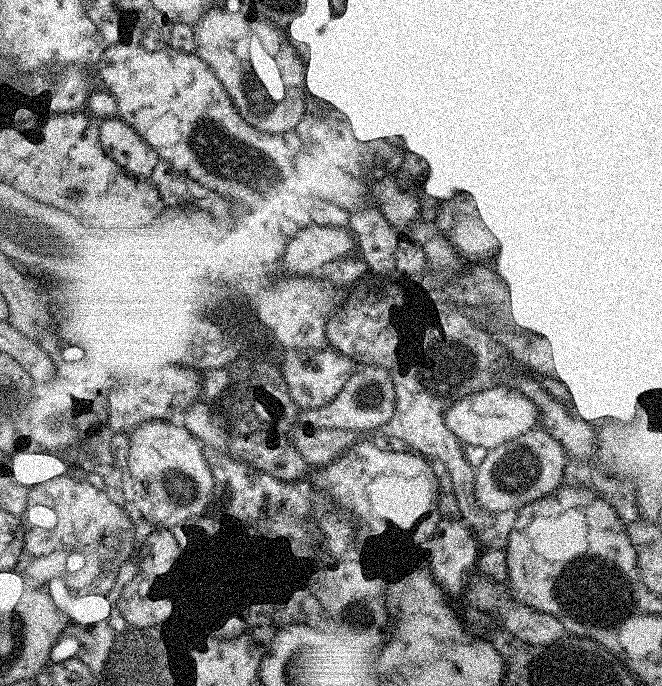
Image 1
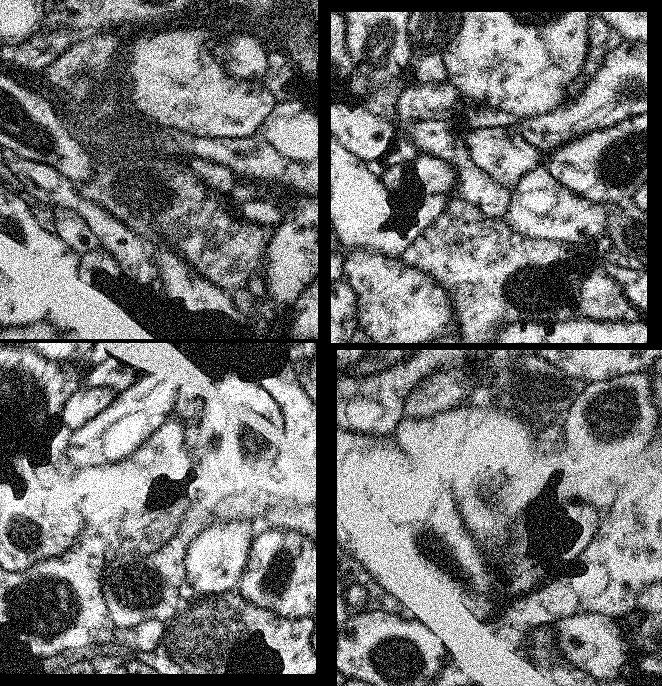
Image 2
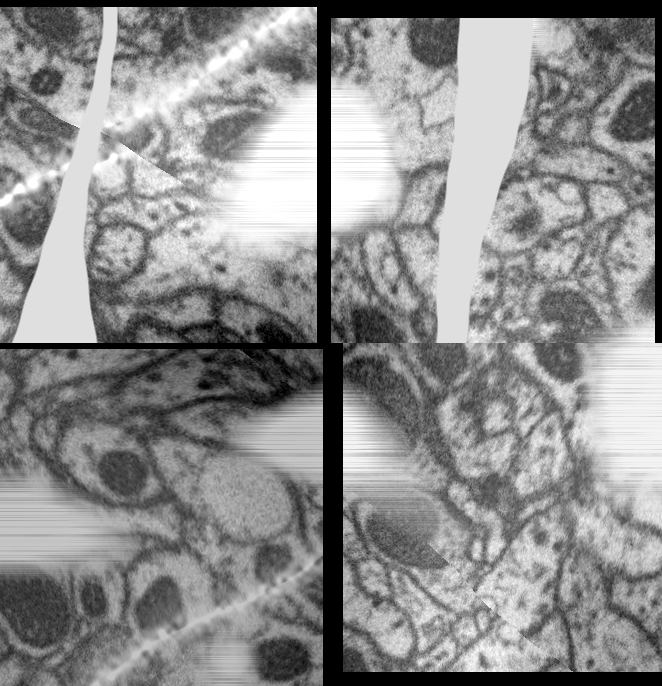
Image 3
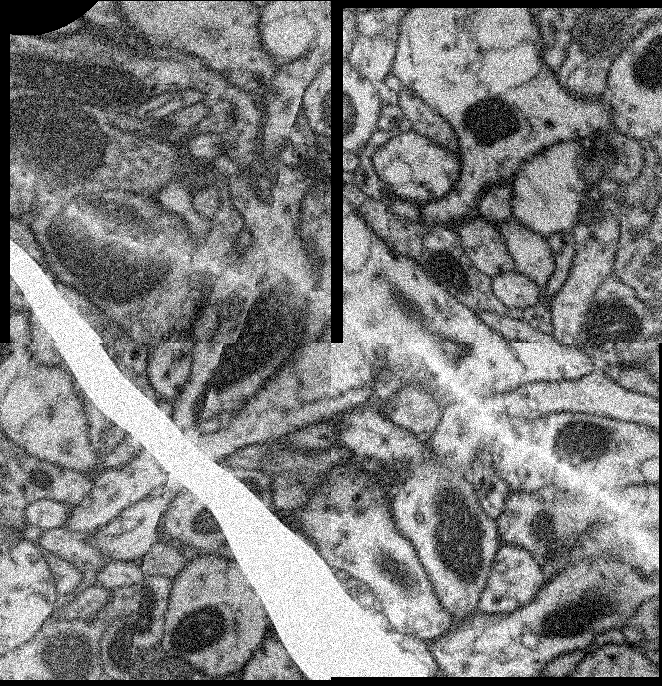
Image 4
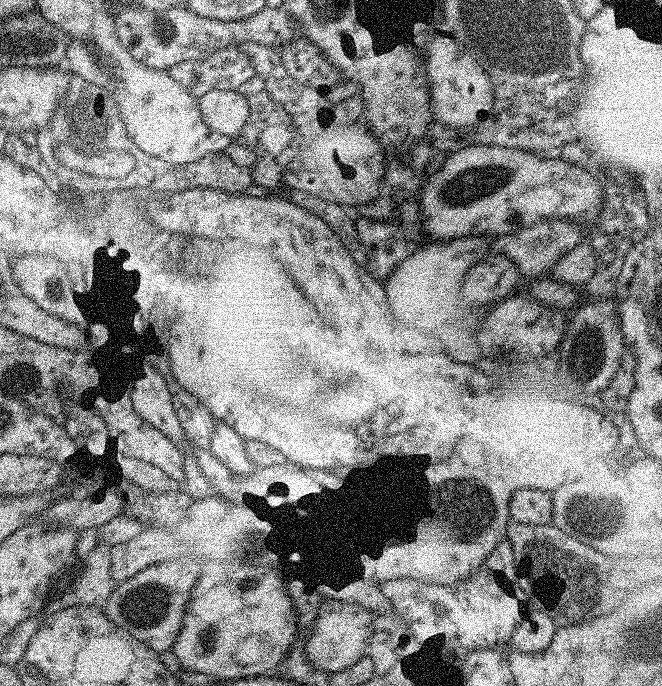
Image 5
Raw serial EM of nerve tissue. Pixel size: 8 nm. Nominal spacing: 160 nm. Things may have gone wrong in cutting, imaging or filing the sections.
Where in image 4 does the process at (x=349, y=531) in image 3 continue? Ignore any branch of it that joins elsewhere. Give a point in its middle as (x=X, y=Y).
(x=16, y=232)

